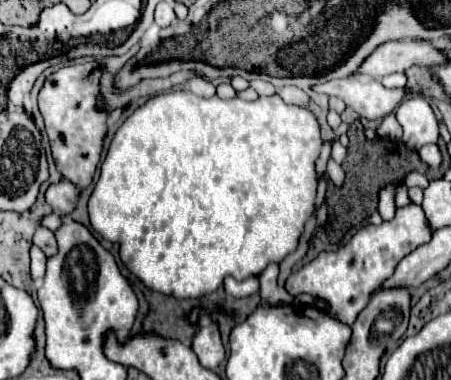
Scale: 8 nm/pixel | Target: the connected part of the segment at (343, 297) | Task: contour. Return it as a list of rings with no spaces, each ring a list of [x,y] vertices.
[[[415,203],[397,209],[397,215],[391,221],[383,221],[379,227],[365,225],[361,227],[351,243],[341,247],[335,253],[321,253],[317,259],[309,261],[305,267],[295,271],[287,281],[285,289],[293,297],[307,293],[315,299],[325,299],[331,305],[331,315],[345,325],[353,325],[357,315],[369,303],[371,293],[375,293],[385,279],[395,271],[395,265],[419,245],[431,241],[431,229],[423,209]]]

